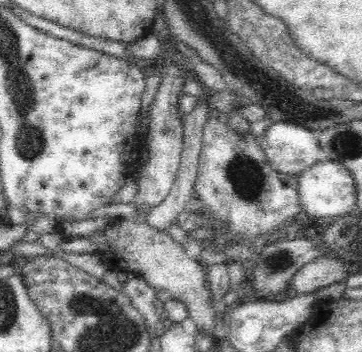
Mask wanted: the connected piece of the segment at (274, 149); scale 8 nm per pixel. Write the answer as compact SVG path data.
M273 121L260 139L270 166L289 175L298 176L314 166L322 153L316 134L290 121Z

